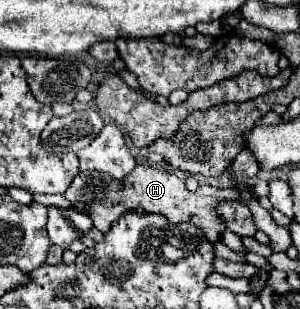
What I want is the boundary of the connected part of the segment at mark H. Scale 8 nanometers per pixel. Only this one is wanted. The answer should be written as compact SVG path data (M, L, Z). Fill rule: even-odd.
M137 164L133 172L127 174L127 178L123 178L123 182L115 182L115 178L111 178L109 174L95 174L95 170L91 170L91 174L79 172L71 180L71 186L65 190L63 198L69 200L77 212L87 212L89 218L93 220L93 226L101 230L103 234L109 230L111 222L115 222L125 210L143 208L145 212L163 214L171 224L177 224L177 222L195 224L205 232L207 238L211 238L211 242L219 240L219 236L225 232L225 222L219 216L217 206L225 200L243 202L243 196L239 194L237 188L217 190L217 188L203 184L199 186L197 192L189 192L183 180L177 178L173 172L157 170L157 168L143 166L143 164Z

